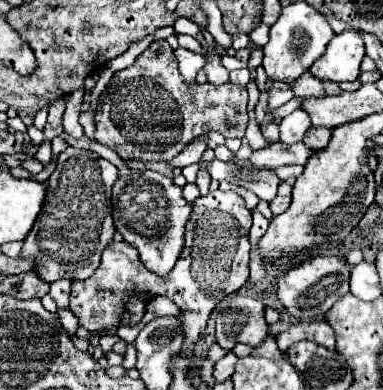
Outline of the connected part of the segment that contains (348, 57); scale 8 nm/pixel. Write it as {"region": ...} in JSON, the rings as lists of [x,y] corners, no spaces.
{"region":[[[344,32],[330,40],[326,52],[314,62],[310,74],[318,80],[352,82],[360,76],[360,62],[364,58],[364,40],[358,32]]]}

